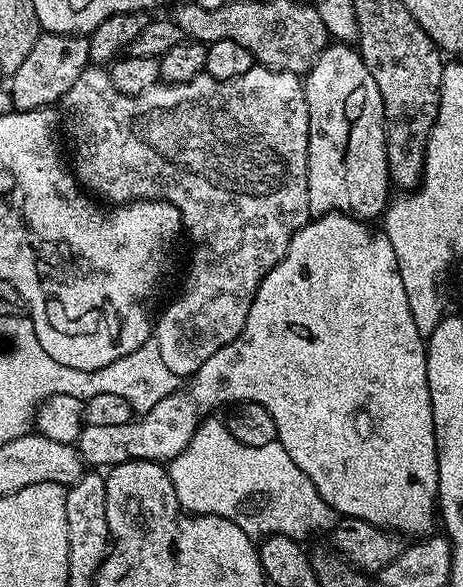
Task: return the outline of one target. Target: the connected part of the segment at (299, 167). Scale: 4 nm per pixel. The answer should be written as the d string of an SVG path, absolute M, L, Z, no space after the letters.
M91 66L84 70L84 74L80 74L78 81L72 85L72 90L68 90L68 94L62 97L60 108L64 113L64 136L66 128L66 136L74 147L72 171L87 193L114 206L128 204L131 200L166 200L176 206L176 210L180 210L182 227L188 236L190 232L190 240L194 243L194 253L190 256L190 277L186 280L190 289L183 296L176 297L163 310L159 320L157 317L152 328L152 339L156 346L160 346L160 355L164 357L168 370L172 370L172 374L179 378L189 378L196 370L200 370L200 366L204 366L204 362L208 362L208 358L212 358L212 354L216 354L216 350L228 346L228 342L232 342L240 334L240 330L244 330L248 322L248 310L260 282L266 277L268 270L272 270L282 261L294 235L312 219L308 202L308 102L303 77L291 72L277 72L271 68L256 66L248 70L248 74L240 74L240 78L217 80L203 74L192 78L192 82L159 82L152 86L152 90L144 90L144 94L133 96L120 94L120 90L112 86L110 73L105 67Z

